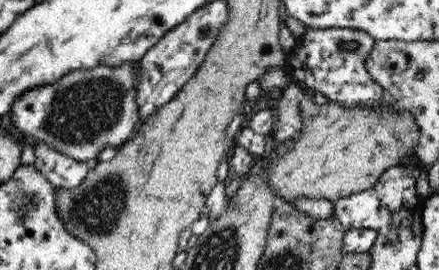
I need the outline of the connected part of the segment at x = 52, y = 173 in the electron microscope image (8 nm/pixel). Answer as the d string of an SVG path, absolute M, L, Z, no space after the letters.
M35 142L36 162L34 166L55 187L73 189L74 186L77 186L87 177L92 166L105 160L113 152L116 152L119 147L113 146L112 150L106 152L101 150L95 161L78 162L67 157L67 154L61 154L58 150L53 150L46 142Z

